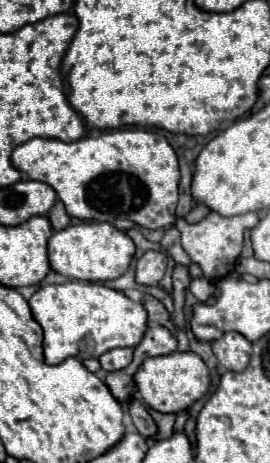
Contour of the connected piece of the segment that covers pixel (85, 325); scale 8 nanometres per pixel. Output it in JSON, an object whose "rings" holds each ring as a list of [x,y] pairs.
{"rings":[[[67,281],[45,285],[29,299],[29,305],[35,321],[43,327],[43,351],[49,365],[57,365],[67,357],[83,361],[117,347],[137,347],[147,331],[145,307],[103,283]]]}

